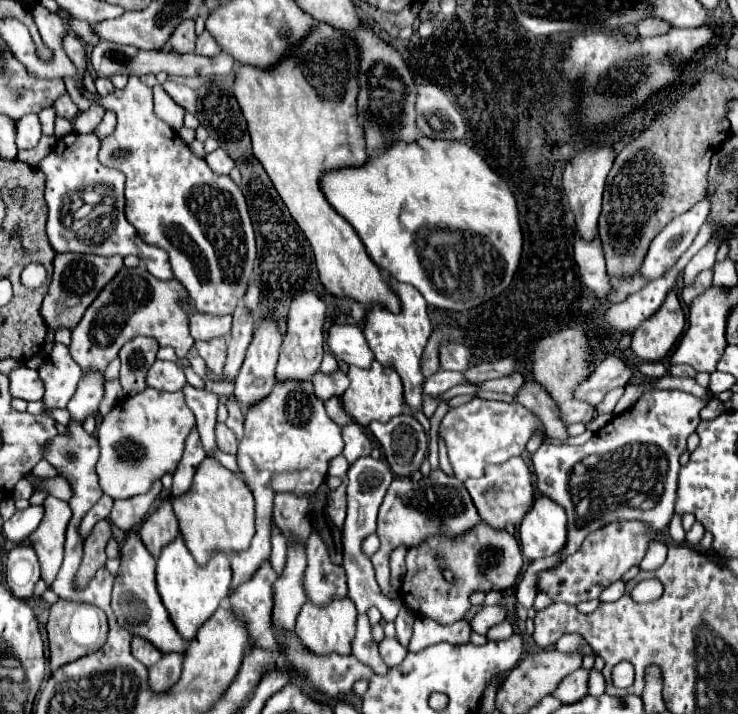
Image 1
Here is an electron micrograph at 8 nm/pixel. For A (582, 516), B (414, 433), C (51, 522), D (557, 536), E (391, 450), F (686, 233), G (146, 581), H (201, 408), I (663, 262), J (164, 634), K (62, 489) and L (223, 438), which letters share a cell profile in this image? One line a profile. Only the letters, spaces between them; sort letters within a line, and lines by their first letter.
A
B E
C
D
F I
G J
H
K
L

